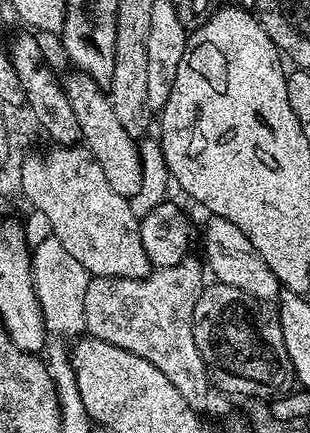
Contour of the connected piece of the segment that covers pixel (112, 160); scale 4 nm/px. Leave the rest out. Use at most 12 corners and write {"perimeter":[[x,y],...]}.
{"perimeter":[[90,76],[62,86],[110,189],[134,199],[139,146]]}

